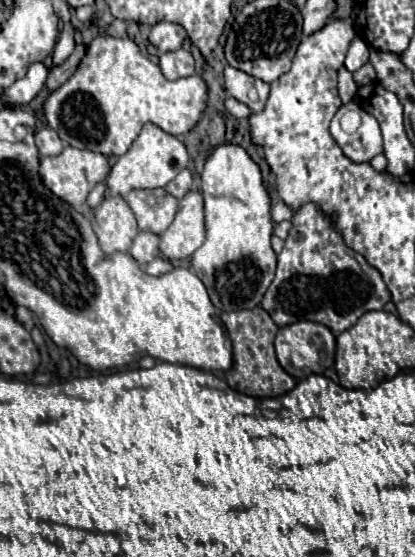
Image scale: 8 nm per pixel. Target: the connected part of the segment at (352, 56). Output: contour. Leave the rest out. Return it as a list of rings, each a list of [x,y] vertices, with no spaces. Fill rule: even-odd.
[[[356,37],[346,55],[346,69],[351,73],[359,70],[368,61],[368,53],[370,53],[370,45],[362,37]]]

